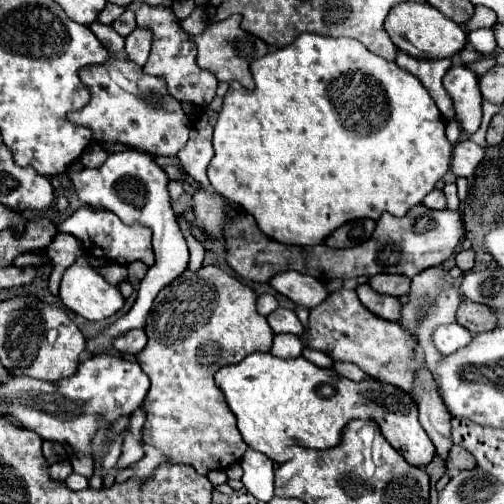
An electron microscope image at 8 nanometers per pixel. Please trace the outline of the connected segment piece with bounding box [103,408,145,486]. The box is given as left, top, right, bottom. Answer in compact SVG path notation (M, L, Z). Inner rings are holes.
M135 410L131 414L131 420L129 420L129 426L127 426L127 432L123 436L123 448L121 448L121 458L117 462L117 468L107 472L107 476L103 478L105 486L111 486L115 484L115 476L127 468L127 466L133 466L135 462L139 462L145 452L143 452L143 444L141 444L141 428L143 428L143 422L145 422L145 414L143 410Z

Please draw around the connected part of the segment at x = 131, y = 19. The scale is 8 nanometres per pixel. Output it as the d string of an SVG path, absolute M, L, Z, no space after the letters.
M127 8L115 22L113 22L113 28L121 34L121 36L129 36L135 28L137 28L137 24L135 24L135 14L133 14L133 10L131 8Z

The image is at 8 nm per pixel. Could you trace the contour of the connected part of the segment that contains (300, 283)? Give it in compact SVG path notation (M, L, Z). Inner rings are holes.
M293 270L277 274L275 278L271 278L271 286L279 294L287 296L297 306L307 308L307 310L313 310L315 306L325 302L327 296L329 296L329 290L327 290L325 282L319 282L313 276L299 274L299 272L293 272Z

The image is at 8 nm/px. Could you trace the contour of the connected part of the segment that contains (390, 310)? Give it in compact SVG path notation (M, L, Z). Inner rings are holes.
M359 284L357 286L357 296L361 300L361 304L365 308L369 308L373 314L391 320L391 322L399 322L401 320L401 300L395 296L385 296L385 294L377 294L369 284Z

